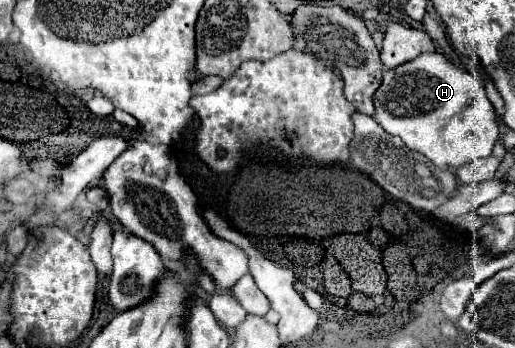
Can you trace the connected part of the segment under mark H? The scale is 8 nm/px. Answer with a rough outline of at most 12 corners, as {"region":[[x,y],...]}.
{"region":[[440,53],[384,71],[374,119],[454,171],[488,157],[496,111]]}

